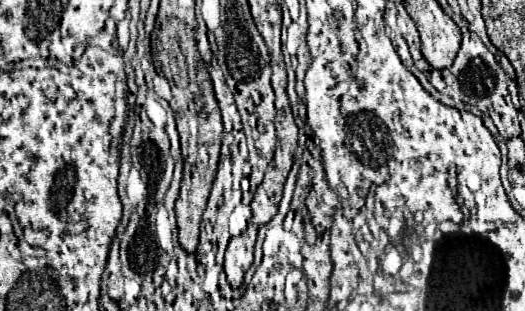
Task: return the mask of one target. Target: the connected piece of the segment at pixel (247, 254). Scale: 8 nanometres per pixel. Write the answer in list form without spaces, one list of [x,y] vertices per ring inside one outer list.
[[[240,234],[230,240],[226,248],[226,258],[224,258],[224,272],[232,288],[238,288],[242,284],[242,276],[254,258],[252,248],[254,248],[254,240],[250,236]]]

